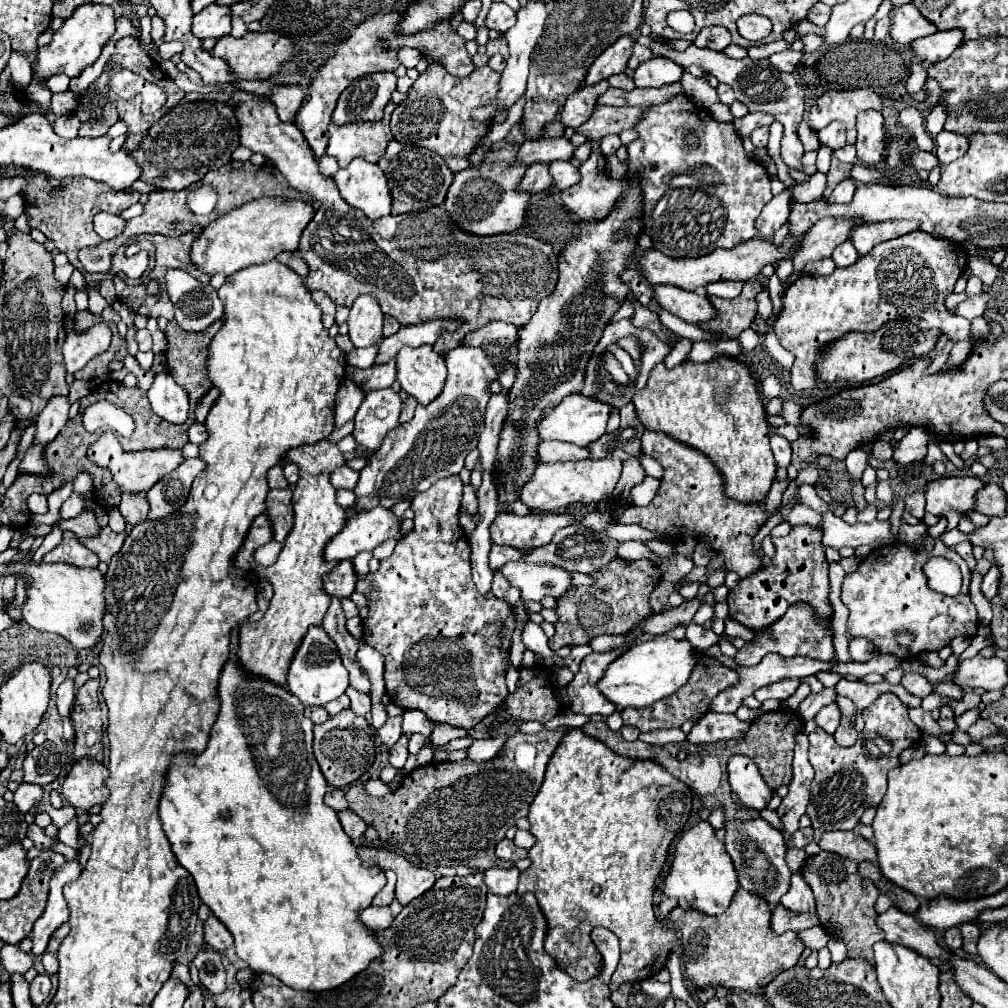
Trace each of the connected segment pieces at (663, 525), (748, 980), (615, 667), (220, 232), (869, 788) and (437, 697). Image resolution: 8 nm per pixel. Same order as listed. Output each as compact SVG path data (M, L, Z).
M646 431L642 437L642 449L664 467L662 485L648 507L628 505L620 517L620 523L636 523L674 541L692 535L704 535L706 539L710 539L712 549L726 557L724 567L728 571L734 571L740 577L758 571L762 567L762 559L754 553L752 539L768 521L764 503L738 503L736 499L726 497L724 477L710 461L710 457L686 443L668 437L666 433Z
M742 887L722 915L702 915L694 909L676 907L670 913L670 921L682 935L686 975L692 983L696 987L720 985L734 991L758 993L758 989L766 987L778 973L794 967L804 951L804 943L794 931L774 935L774 931L770 931L770 911L772 907L766 901L742 891Z
M658 635L656 639L634 645L626 655L610 663L608 671L598 683L598 689L616 707L648 707L658 699L664 699L678 691L688 679L696 663L696 649L688 639L674 639L670 635Z
M256 199L212 221L192 245L192 261L210 275L232 275L244 267L260 265L282 251L296 251L300 235L314 217L314 207L302 199Z
M894 693L880 695L862 715L866 719L866 727L854 747L840 747L834 737L820 727L808 735L810 763L816 777L812 781L812 795L806 813L812 819L812 829L816 833L854 829L862 813L882 801L888 785L886 775L890 769L900 765L900 753L916 743L922 735L920 729L910 721L906 705Z
M448 477L434 483L428 491L412 501L414 529L406 533L394 553L380 561L376 573L356 583L356 591L368 595L370 587L378 591L378 601L368 601L370 613L362 621L364 643L380 651L386 659L386 693L392 703L402 709L418 709L432 723L448 723L454 727L472 729L484 717L498 711L504 703L508 653L512 633L516 629L514 607L492 593L478 593L470 575L470 545L466 533L458 525L458 511L462 503L460 477Z

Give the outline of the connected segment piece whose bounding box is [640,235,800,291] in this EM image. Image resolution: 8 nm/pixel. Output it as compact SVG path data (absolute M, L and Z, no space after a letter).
M790 235L782 241L782 245L774 245L772 241L766 239L750 239L738 247L732 249L718 249L712 251L710 255L696 257L696 259L672 259L662 255L656 249L650 249L644 253L640 261L640 271L646 275L646 281L652 285L674 285L686 291L696 291L700 287L706 287L708 283L722 281L722 279L734 279L734 281L750 281L754 279L764 265L778 265L784 259L792 259L798 251L800 239L790 239Z

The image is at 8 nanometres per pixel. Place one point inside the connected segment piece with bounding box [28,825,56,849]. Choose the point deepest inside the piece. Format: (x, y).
(35, 833)

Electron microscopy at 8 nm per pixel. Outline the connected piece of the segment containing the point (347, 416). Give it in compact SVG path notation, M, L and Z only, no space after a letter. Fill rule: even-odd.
M346 377L336 395L336 427L342 427L346 421L350 421L356 415L362 399L364 393L360 391L360 387Z

